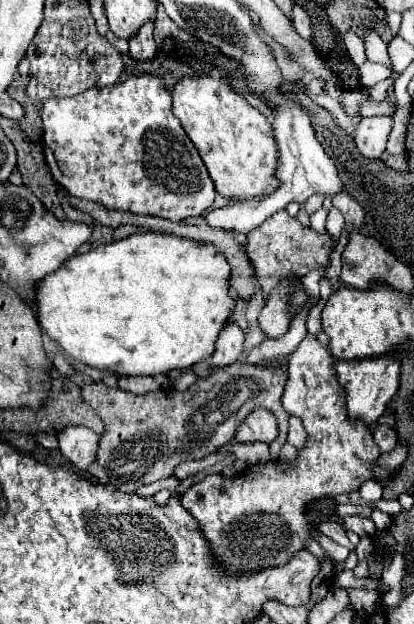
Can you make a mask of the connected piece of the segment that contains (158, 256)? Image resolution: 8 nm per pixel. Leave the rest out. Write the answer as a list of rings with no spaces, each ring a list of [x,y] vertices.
[[[156,232],[132,234],[124,240],[116,240],[106,246],[92,248],[84,254],[74,254],[56,272],[48,274],[44,278],[44,282],[36,284],[38,294],[34,298],[34,304],[36,304],[36,314],[38,314],[38,326],[64,354],[68,354],[74,360],[82,360],[84,364],[88,364],[92,368],[110,372],[110,374],[118,374],[118,376],[152,374],[154,376],[154,374],[168,374],[170,370],[188,370],[192,364],[202,362],[212,356],[218,332],[220,332],[224,320],[232,314],[234,300],[228,290],[228,276],[230,276],[228,262],[214,250],[214,246],[210,248],[210,244],[194,244],[188,238],[180,238],[180,236],[172,236],[172,234],[156,234]]]

